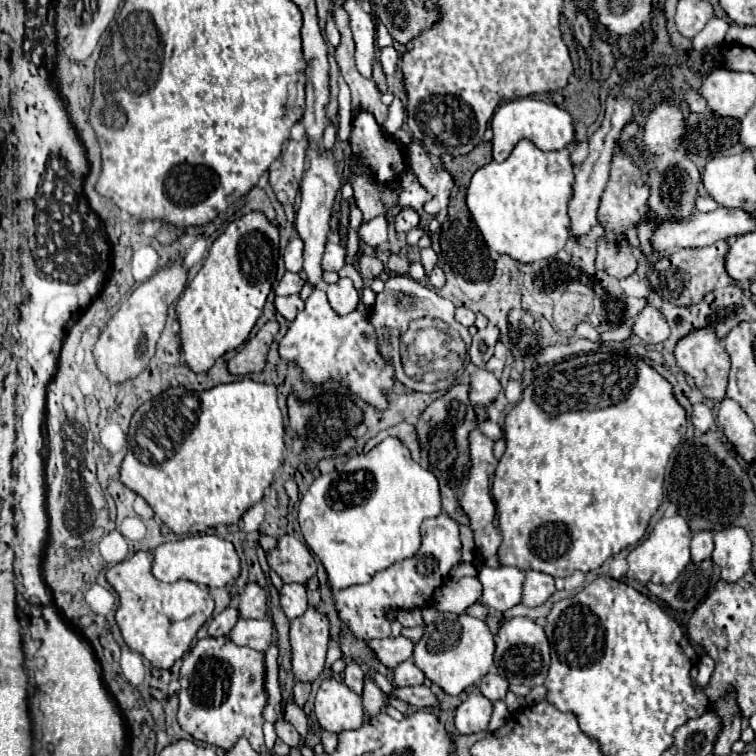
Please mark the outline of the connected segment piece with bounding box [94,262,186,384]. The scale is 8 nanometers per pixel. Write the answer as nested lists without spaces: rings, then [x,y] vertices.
[[[176,262],[156,272],[146,282],[138,284],[138,288],[128,296],[128,300],[104,326],[98,342],[94,344],[94,356],[96,366],[100,368],[100,372],[106,374],[106,378],[112,384],[124,384],[126,380],[132,380],[148,366],[148,362],[156,352],[156,342],[164,330],[168,308],[178,300],[184,286],[186,286],[186,270],[182,264]]]

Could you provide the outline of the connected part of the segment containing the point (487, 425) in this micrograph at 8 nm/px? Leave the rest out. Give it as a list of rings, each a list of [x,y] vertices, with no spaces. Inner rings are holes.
[[[489,420],[479,423],[478,428],[485,436],[487,436],[493,441],[497,441],[503,438],[503,435],[504,435],[503,430],[500,428],[500,426]]]

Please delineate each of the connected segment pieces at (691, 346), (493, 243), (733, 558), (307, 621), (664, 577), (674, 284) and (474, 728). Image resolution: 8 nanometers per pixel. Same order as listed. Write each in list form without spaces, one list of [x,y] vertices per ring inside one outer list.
[[[696,330],[692,334],[688,334],[688,338],[682,338],[676,346],[676,364],[678,368],[694,378],[696,388],[710,400],[722,402],[726,396],[726,382],[728,382],[728,370],[730,370],[730,358],[724,350],[724,346],[720,344],[720,340],[716,338],[716,334],[712,334],[712,330]]]
[[[520,140],[504,162],[482,166],[468,186],[468,210],[476,222],[488,248],[498,254],[508,254],[518,262],[538,262],[560,252],[568,242],[568,198],[572,196],[572,162],[568,154],[554,154],[536,148],[528,140]]]
[[[732,526],[714,532],[712,560],[716,566],[720,566],[724,582],[732,584],[750,570],[750,550],[750,538],[742,528]]]
[[[308,608],[290,622],[292,672],[298,682],[314,682],[324,668],[330,642],[330,624],[316,608]]]
[[[676,514],[672,518],[662,518],[654,530],[628,554],[628,578],[638,582],[654,582],[654,584],[672,584],[678,574],[686,568],[690,558],[690,538],[692,532],[686,520]]]
[[[718,240],[712,246],[706,248],[682,248],[676,250],[670,256],[664,256],[652,266],[650,284],[652,290],[664,300],[674,306],[694,306],[698,304],[706,294],[710,294],[724,272],[724,256],[728,252],[728,242]]]
[[[472,692],[466,702],[456,708],[456,730],[460,734],[476,734],[488,730],[488,722],[492,716],[492,702],[484,698],[480,692]]]

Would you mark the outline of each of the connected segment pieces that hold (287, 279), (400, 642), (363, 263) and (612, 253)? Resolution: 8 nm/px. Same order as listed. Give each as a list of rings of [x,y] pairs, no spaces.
[[[286,272],[286,274],[282,276],[278,288],[276,288],[276,294],[278,294],[278,296],[292,296],[292,294],[298,294],[298,292],[302,290],[302,286],[304,286],[304,280],[302,280],[298,274]]]
[[[406,636],[398,638],[380,638],[380,640],[368,640],[368,648],[376,654],[376,658],[390,670],[394,670],[400,662],[408,660],[412,656],[414,642]]]
[[[362,254],[362,256],[360,256],[360,260],[358,260],[358,270],[360,270],[362,278],[366,278],[366,280],[372,280],[372,278],[378,278],[378,276],[382,274],[384,266],[382,266],[382,262],[380,262],[378,258]]]
[[[606,240],[598,244],[598,256],[596,256],[598,270],[604,270],[606,274],[622,280],[634,274],[636,266],[638,262],[628,242],[624,242],[624,246],[616,246],[616,242],[606,242]]]

